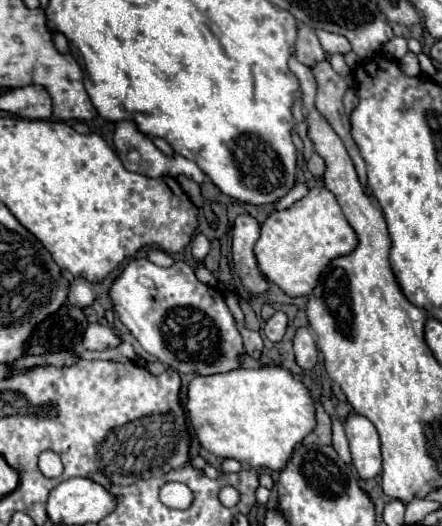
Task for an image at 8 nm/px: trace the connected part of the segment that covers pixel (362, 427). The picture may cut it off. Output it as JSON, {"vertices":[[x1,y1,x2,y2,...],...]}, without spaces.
{"vertices":[[352,413,344,421,346,437,350,443,352,463,362,479,374,479,382,473,382,457,380,457,380,437,376,427,362,415]]}

